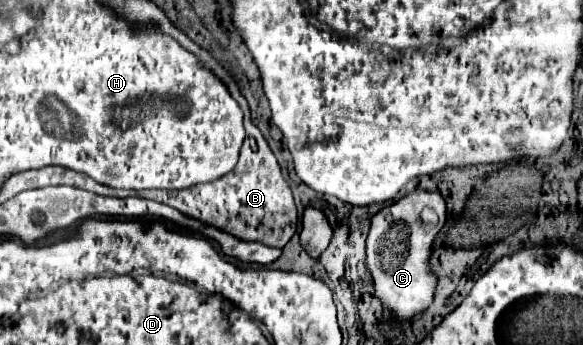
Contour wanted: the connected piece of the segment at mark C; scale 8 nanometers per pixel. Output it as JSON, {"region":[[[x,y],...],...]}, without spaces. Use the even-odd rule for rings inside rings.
{"region":[[[415,189],[413,193],[409,193],[407,197],[399,199],[397,203],[383,207],[371,219],[371,231],[369,231],[369,237],[367,237],[367,267],[369,267],[373,283],[375,283],[375,297],[383,305],[383,319],[381,319],[381,323],[411,321],[415,315],[421,315],[433,303],[439,279],[431,271],[429,259],[431,259],[433,241],[435,241],[437,233],[443,229],[443,225],[445,225],[445,201],[443,201],[443,197],[439,193],[427,193],[423,189]],[[423,209],[431,209],[439,217],[439,225],[431,233],[425,233],[423,227],[421,227],[421,211]]]}

